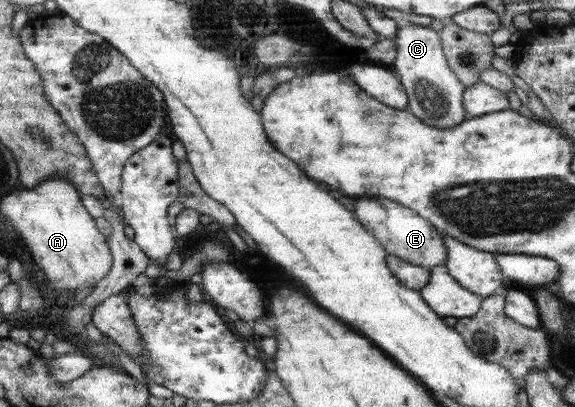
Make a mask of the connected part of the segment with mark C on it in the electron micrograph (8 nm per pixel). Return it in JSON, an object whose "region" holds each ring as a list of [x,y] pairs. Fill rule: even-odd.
{"region":[[[399,18],[396,41],[396,58],[390,66],[401,77],[408,95],[408,110],[423,123],[437,129],[451,129],[468,118],[464,107],[464,91],[467,87],[449,68],[440,32],[430,26],[422,26]]]}

